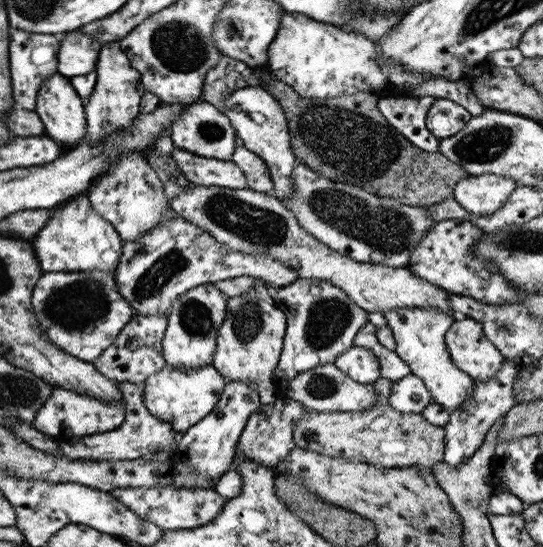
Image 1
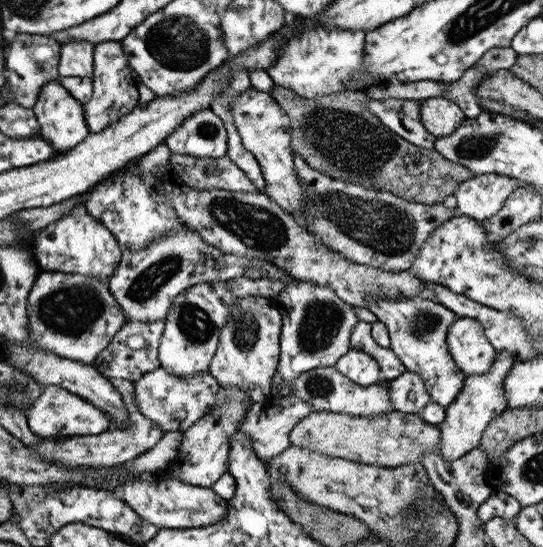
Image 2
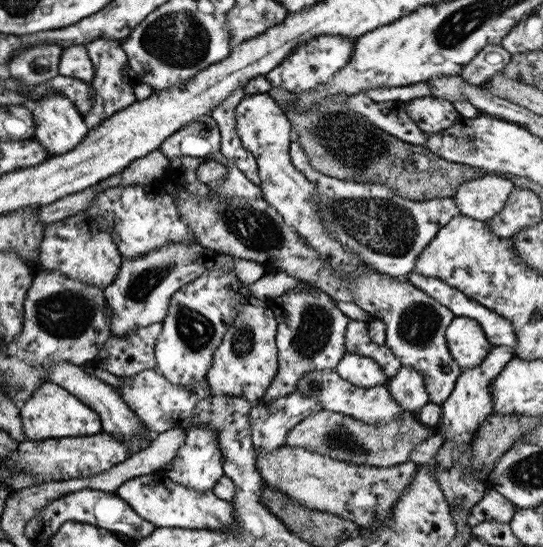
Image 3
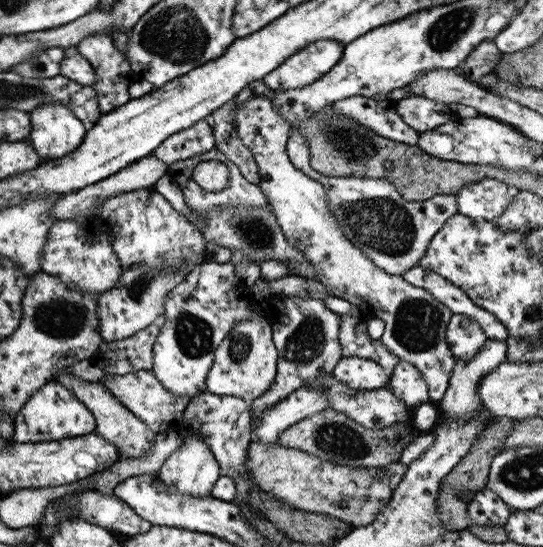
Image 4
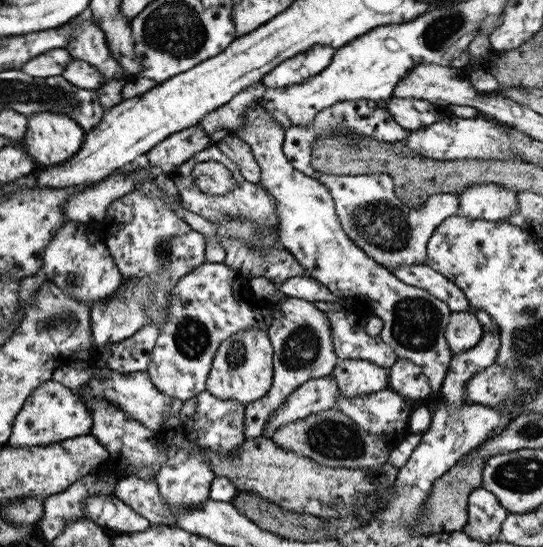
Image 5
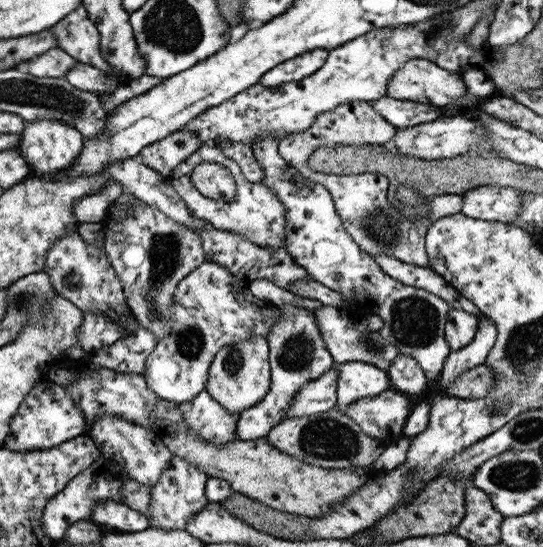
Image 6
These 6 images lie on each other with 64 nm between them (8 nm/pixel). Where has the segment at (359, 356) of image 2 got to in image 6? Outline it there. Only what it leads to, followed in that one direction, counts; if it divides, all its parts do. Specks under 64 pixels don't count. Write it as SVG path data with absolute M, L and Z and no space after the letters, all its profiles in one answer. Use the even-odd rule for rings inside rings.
M344 362L336 367L336 404L339 413L360 398L371 397L391 388L386 371L365 362Z

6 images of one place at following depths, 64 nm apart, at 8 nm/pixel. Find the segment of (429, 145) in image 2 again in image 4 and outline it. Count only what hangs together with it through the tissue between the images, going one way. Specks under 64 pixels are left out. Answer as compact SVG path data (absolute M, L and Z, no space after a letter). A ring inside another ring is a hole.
M353 96L332 102L332 110L336 114L352 118L357 124L377 135L407 145L416 145L421 134L409 129L395 112L395 105L395 101L389 98L377 100Z

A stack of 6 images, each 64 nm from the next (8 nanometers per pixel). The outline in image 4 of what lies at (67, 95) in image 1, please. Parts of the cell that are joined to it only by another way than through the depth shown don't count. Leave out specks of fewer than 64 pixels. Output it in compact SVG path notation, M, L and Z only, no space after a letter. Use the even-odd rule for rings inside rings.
M61 102L42 104L30 113L31 132L26 136L41 162L65 157L79 147L85 136L85 124L75 118Z

